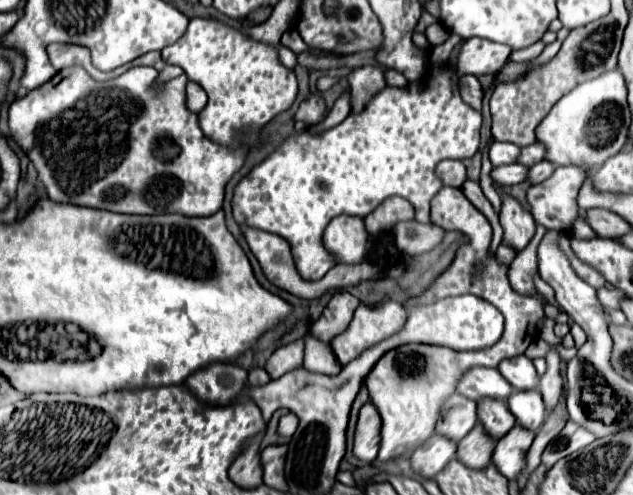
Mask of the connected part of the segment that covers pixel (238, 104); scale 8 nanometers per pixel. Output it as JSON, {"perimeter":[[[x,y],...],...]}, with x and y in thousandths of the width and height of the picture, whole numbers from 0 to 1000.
{"perimeter":[[[303,36],[291,73],[281,85],[275,85],[256,101],[256,121],[262,121],[265,129],[275,129],[275,133],[284,133],[303,166],[310,166],[322,178],[322,186],[329,190],[329,210],[313,230],[316,259],[332,283],[341,283],[357,295],[367,295],[373,279],[385,283],[389,291],[404,291],[414,255],[423,251],[445,222],[455,222],[471,186],[468,154],[461,141],[455,141],[442,129],[436,93],[408,85],[408,81],[376,65],[373,57],[363,57],[351,44],[329,40],[329,36]]]}

